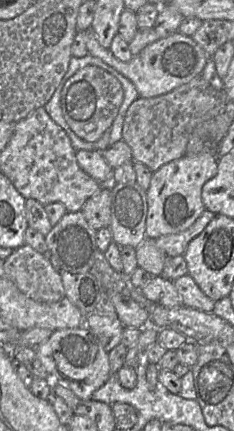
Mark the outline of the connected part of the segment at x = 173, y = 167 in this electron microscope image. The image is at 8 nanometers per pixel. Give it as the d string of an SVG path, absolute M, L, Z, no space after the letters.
M215 153L184 155L153 172L150 186L146 190L148 210L145 233L148 238L156 240L164 235L181 233L198 219L205 210L201 190L217 174L217 160Z

